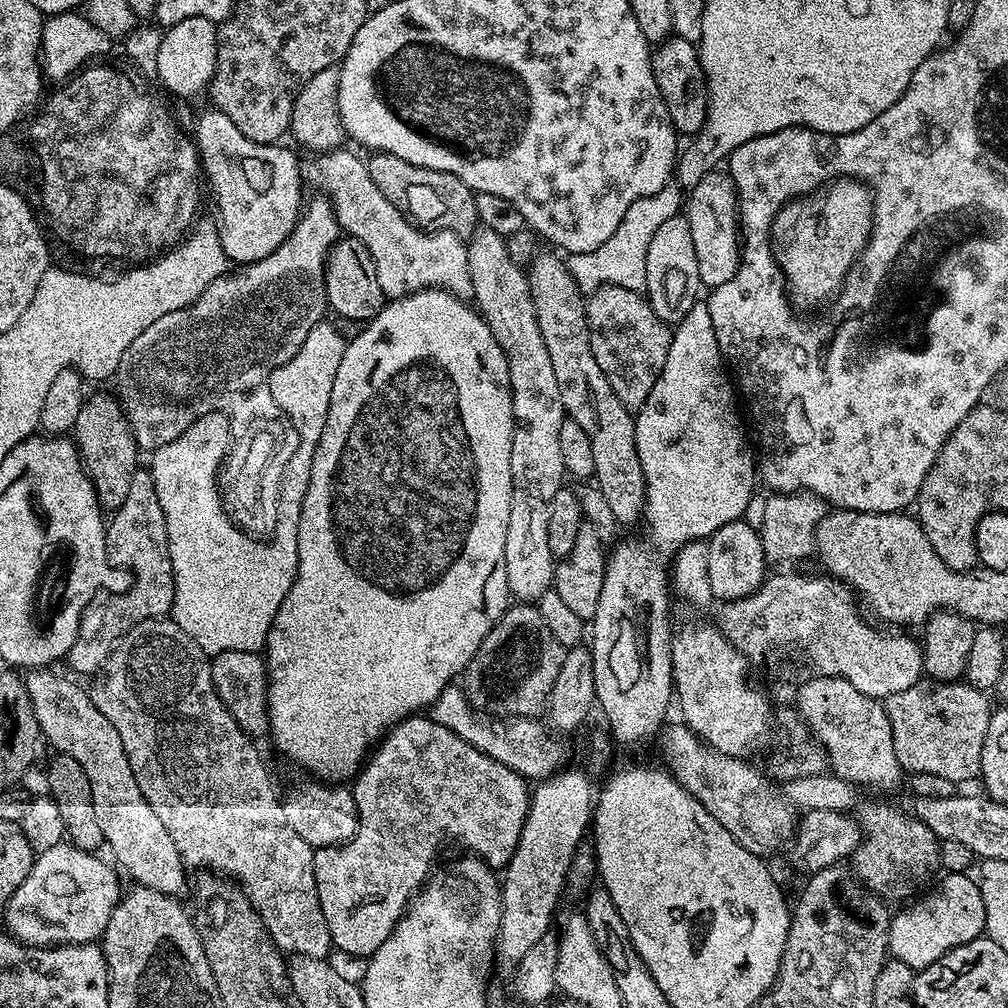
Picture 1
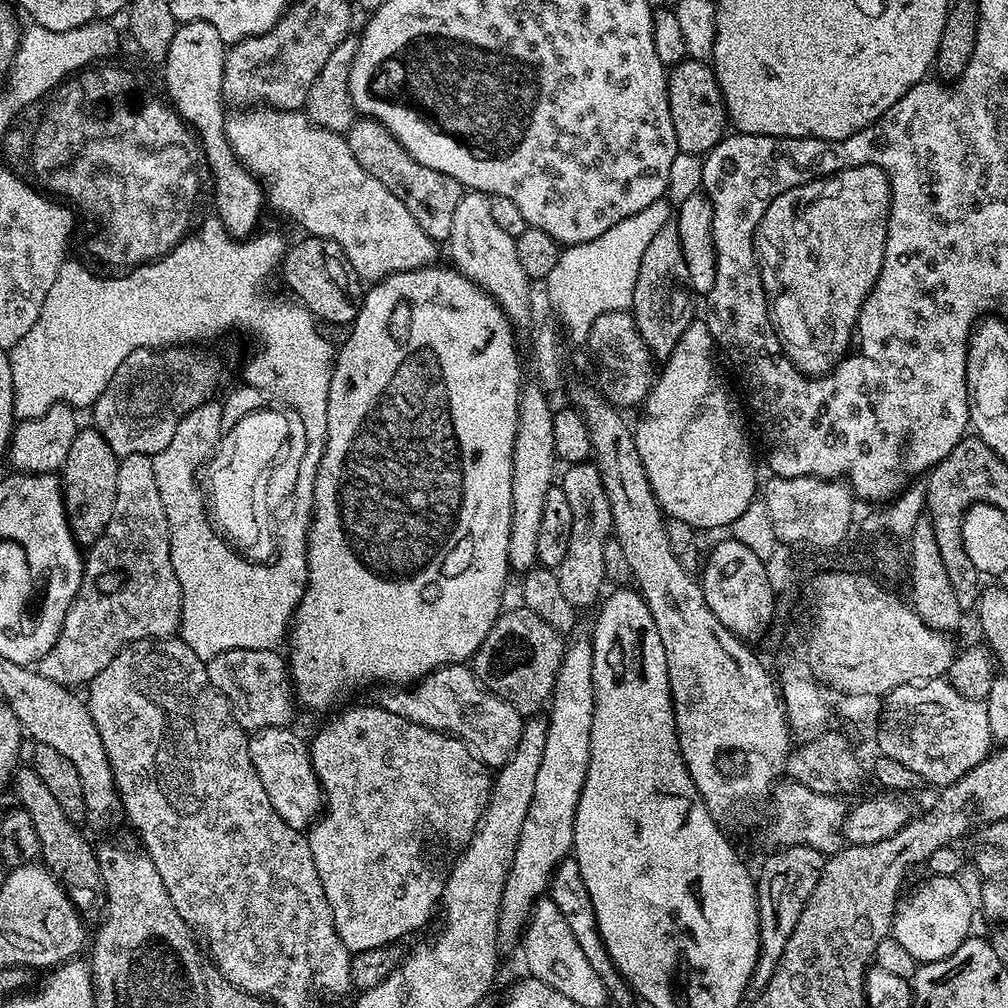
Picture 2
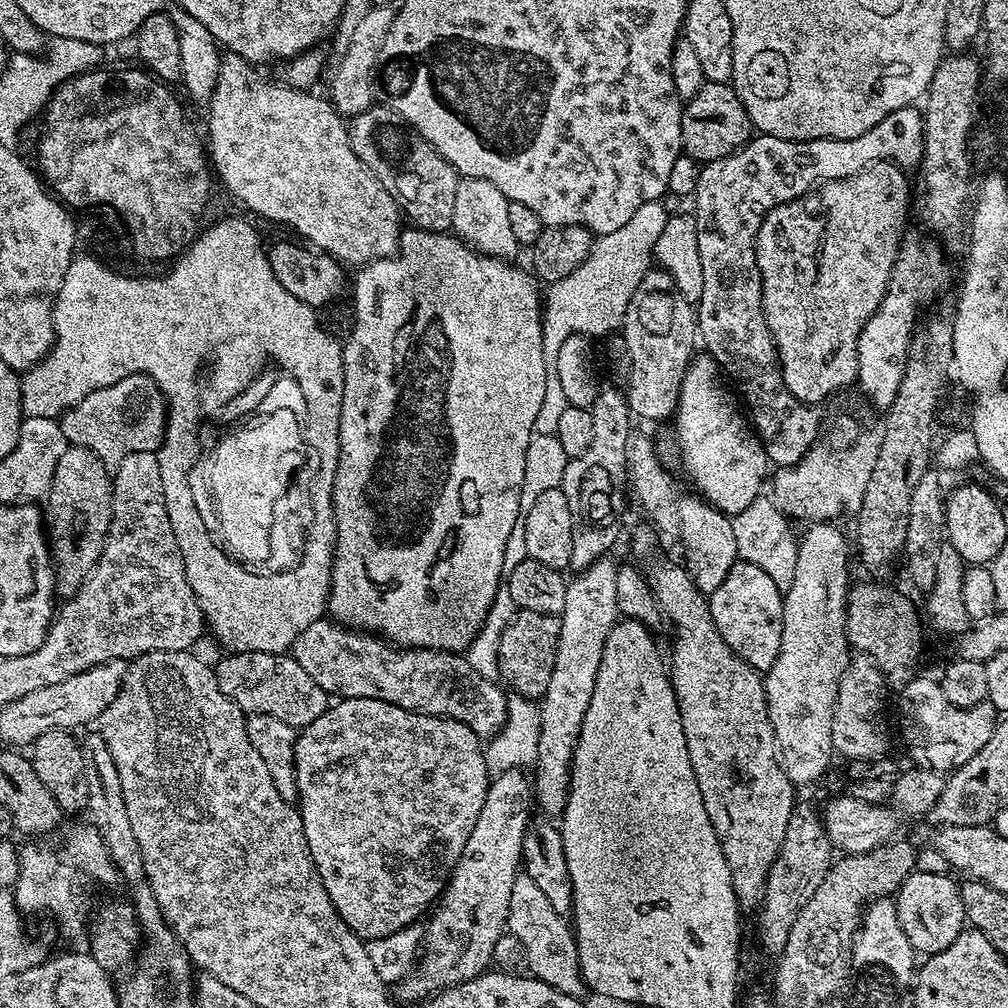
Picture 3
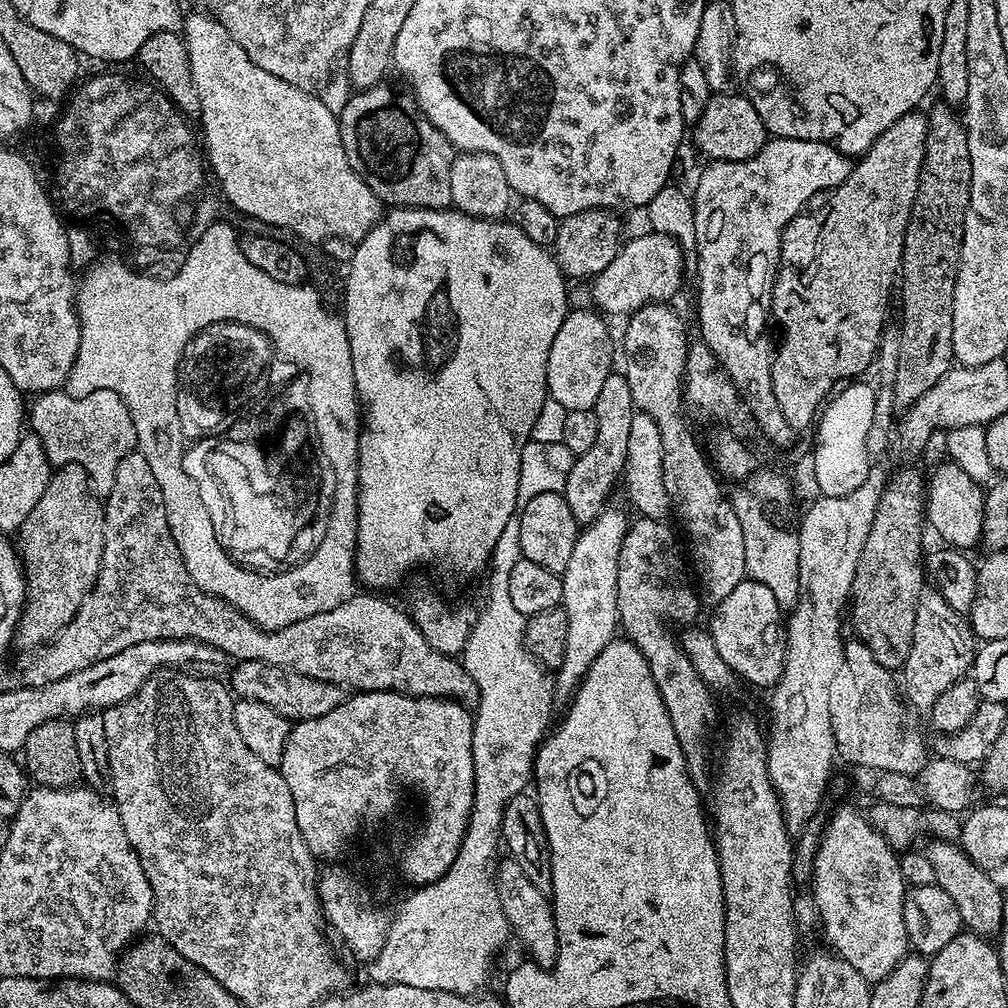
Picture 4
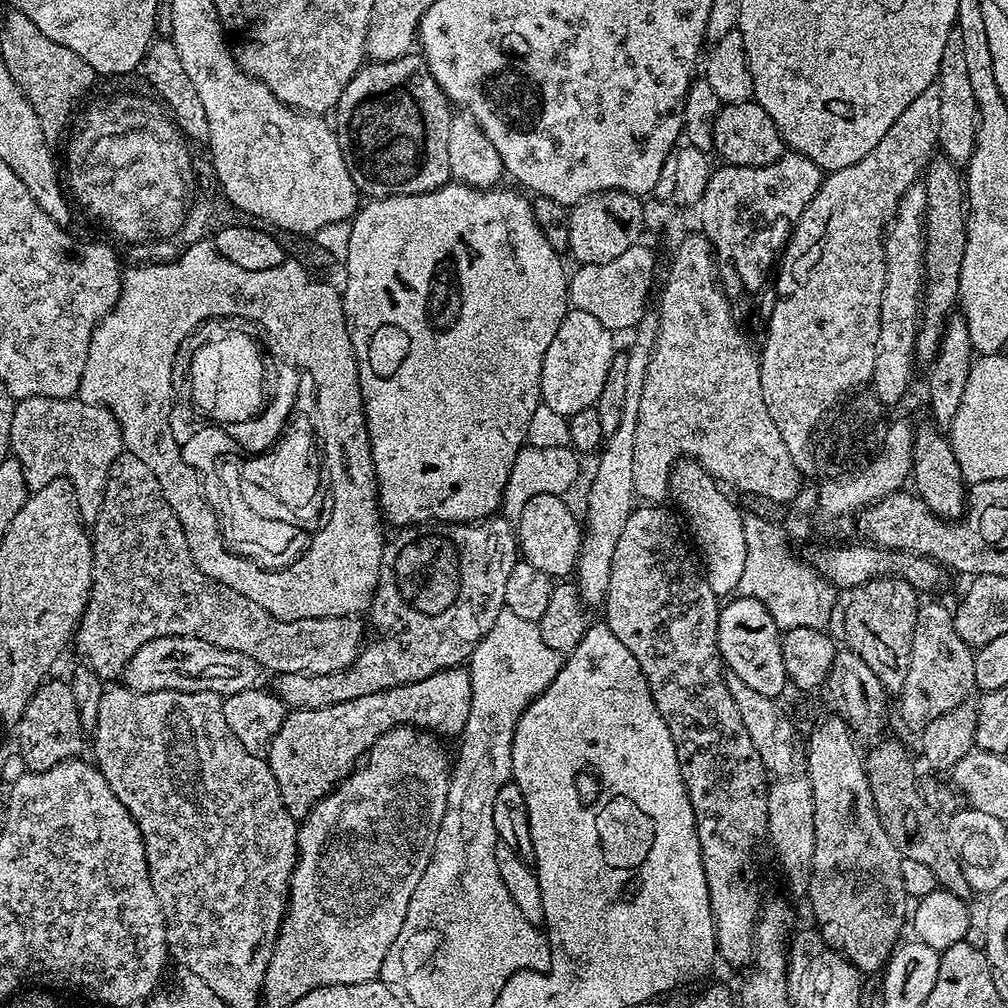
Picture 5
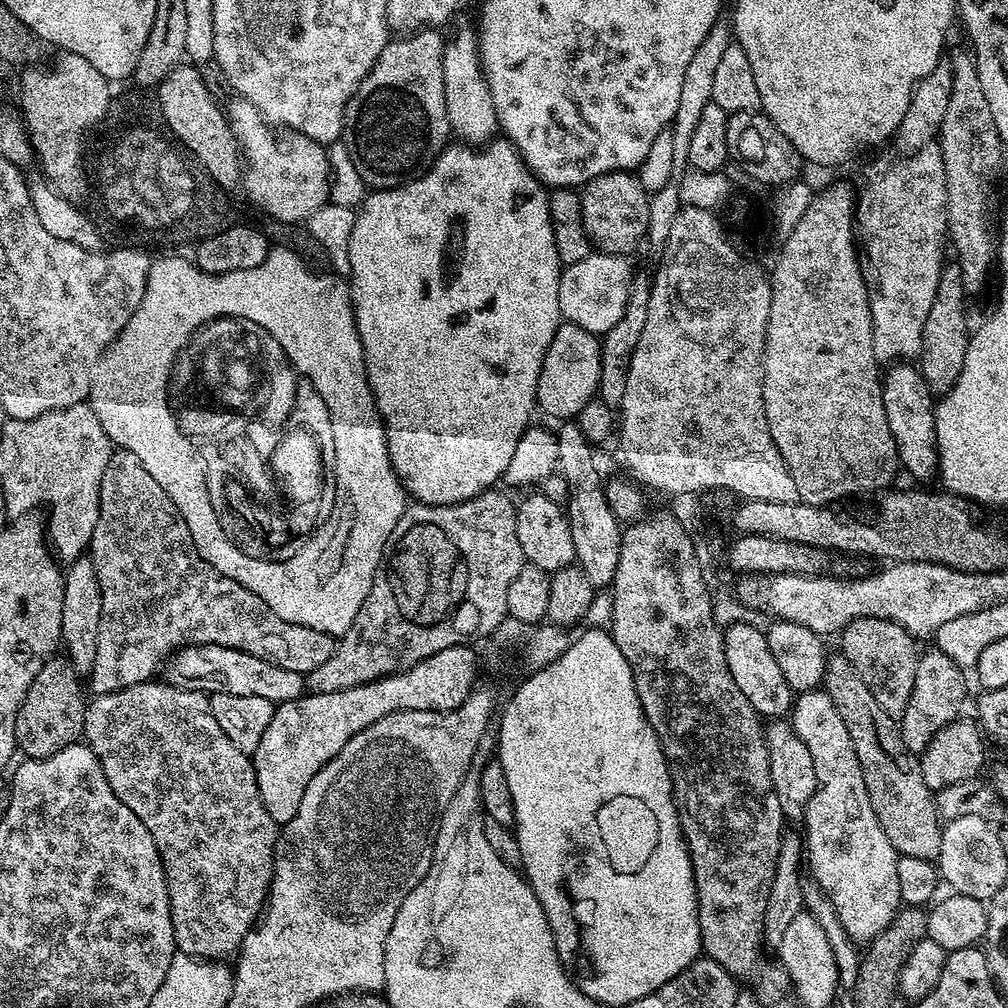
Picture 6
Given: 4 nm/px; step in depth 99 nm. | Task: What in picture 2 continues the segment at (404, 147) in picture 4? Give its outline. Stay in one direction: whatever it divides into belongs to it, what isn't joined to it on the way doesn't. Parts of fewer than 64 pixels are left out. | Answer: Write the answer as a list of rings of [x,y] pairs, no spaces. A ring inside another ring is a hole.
[[[357,118],[350,126],[346,139],[354,158],[358,158],[358,166],[366,170],[386,190],[395,194],[414,214],[416,225],[426,233],[431,240],[437,242],[447,241],[450,228],[454,226],[454,210],[458,210],[458,202],[462,195],[462,185],[450,174],[442,174],[438,170],[430,170],[430,166],[422,166],[411,154],[390,134],[386,126],[367,118]]]

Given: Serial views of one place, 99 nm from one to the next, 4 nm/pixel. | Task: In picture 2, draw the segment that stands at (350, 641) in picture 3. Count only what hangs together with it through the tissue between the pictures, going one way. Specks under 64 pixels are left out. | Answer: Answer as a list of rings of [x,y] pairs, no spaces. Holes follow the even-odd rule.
[[[467,663],[447,664],[411,686],[392,686],[381,692],[384,693],[378,700],[379,707],[390,710],[390,714],[398,714],[398,718],[418,722],[418,726],[457,736],[492,770],[499,770],[507,763],[522,738],[525,717],[514,706],[489,692]]]

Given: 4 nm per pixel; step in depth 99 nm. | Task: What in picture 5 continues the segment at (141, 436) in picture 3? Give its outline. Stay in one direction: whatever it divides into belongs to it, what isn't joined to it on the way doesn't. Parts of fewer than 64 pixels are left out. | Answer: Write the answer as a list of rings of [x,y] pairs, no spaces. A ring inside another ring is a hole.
[[[26,398],[14,403],[14,418],[10,418],[11,455],[22,466],[24,481],[29,489],[35,490],[46,486],[46,482],[54,482],[63,476],[74,486],[74,494],[78,498],[80,519],[85,525],[96,523],[98,510],[102,510],[102,502],[106,494],[108,473],[120,453],[125,451],[124,439],[120,424],[114,414],[103,404],[87,404],[78,398],[59,400],[58,398]]]

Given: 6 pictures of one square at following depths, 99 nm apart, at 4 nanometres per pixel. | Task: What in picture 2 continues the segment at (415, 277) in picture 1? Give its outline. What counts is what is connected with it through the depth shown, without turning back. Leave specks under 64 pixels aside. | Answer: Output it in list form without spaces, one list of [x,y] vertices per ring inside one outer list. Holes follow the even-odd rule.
[[[248,106],[243,110],[236,112],[227,117],[226,131],[230,146],[236,152],[241,164],[252,173],[253,176],[259,178],[266,185],[266,196],[272,204],[280,212],[285,212],[292,220],[297,220],[305,229],[303,230],[309,236],[323,236],[334,242],[338,242],[338,246],[342,246],[342,250],[346,254],[346,258],[350,258],[350,266],[354,266],[354,270],[360,279],[365,282],[379,282],[387,276],[393,276],[395,272],[409,272],[410,270],[418,270],[419,268],[427,268],[435,265],[437,241],[431,240],[429,236],[416,225],[414,214],[410,214],[410,210],[406,210],[406,206],[399,198],[390,190],[386,190],[386,186],[382,186],[382,182],[378,182],[378,178],[374,178],[370,174],[366,174],[366,170],[362,170],[362,166],[358,166],[358,158],[354,158],[354,154],[350,150],[347,139],[339,132],[331,132],[322,126],[315,124],[310,117],[303,111],[297,110],[287,112],[281,108],[270,108],[267,106]]]

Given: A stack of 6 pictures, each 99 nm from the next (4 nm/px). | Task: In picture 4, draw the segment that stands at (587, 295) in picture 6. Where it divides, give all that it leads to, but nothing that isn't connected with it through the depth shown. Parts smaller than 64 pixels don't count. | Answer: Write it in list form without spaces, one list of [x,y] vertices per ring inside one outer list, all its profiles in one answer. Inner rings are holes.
[[[650,231],[642,237],[631,237],[621,247],[614,262],[591,281],[595,307],[609,317],[624,318],[647,304],[671,301],[671,296],[684,284],[684,259],[684,249],[666,233]]]

